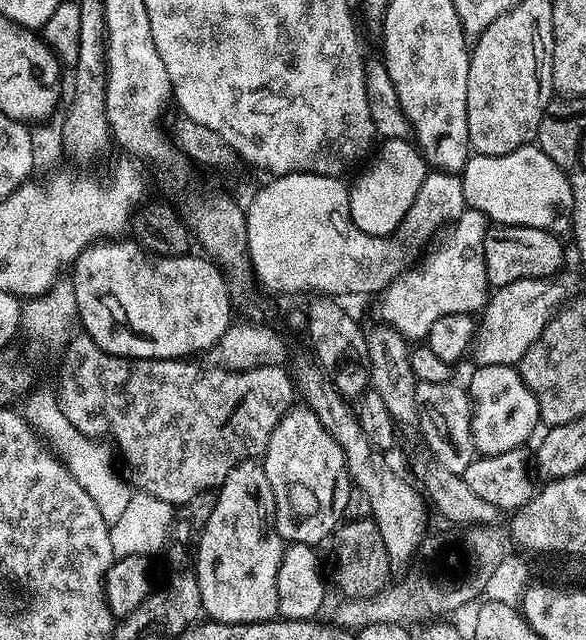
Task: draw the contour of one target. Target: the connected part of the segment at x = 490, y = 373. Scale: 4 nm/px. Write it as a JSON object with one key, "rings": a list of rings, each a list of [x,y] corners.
{"rings":[[[489,364],[488,366],[475,366],[472,369],[471,383],[466,383],[465,389],[471,400],[471,432],[473,444],[480,455],[488,454],[497,456],[501,452],[509,452],[526,447],[531,438],[535,426],[540,425],[539,405],[537,396],[525,384],[515,366],[502,366],[501,364]]]}

